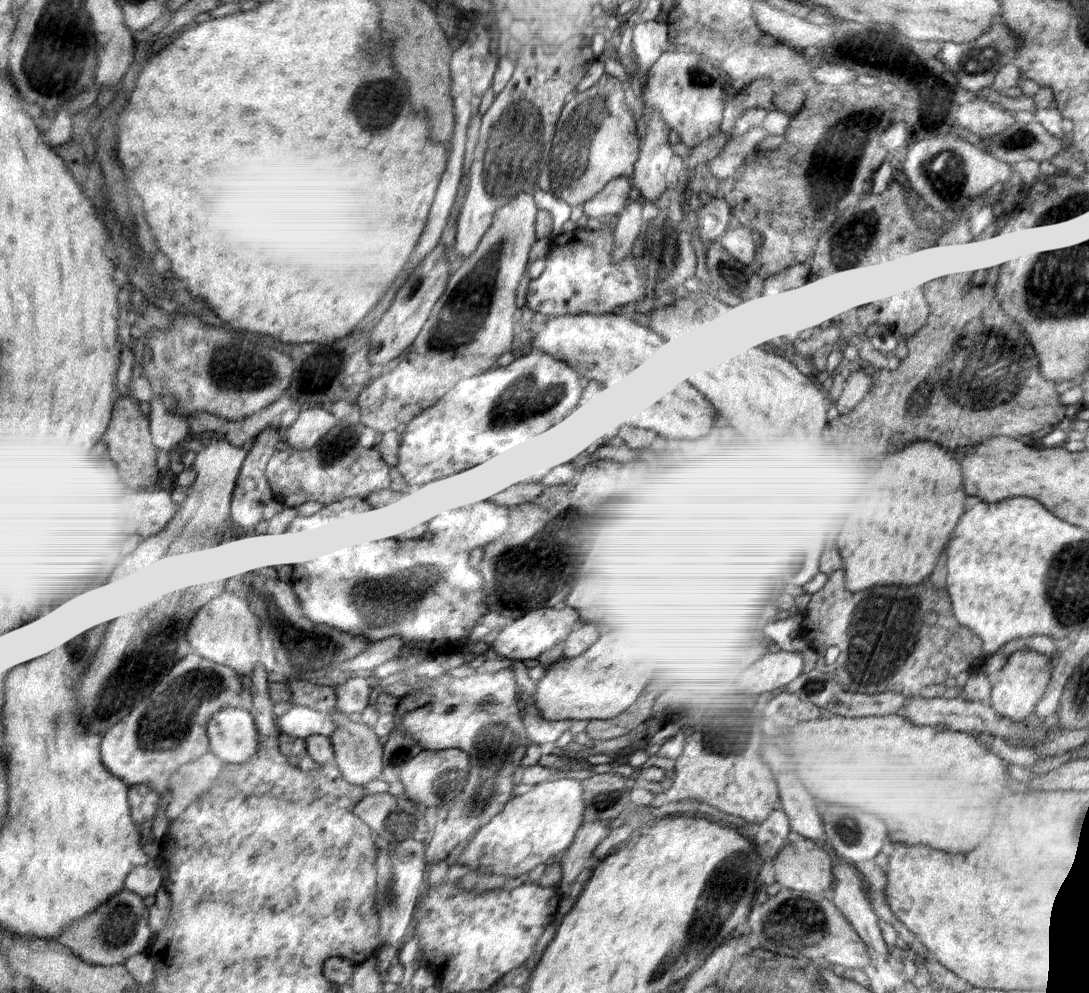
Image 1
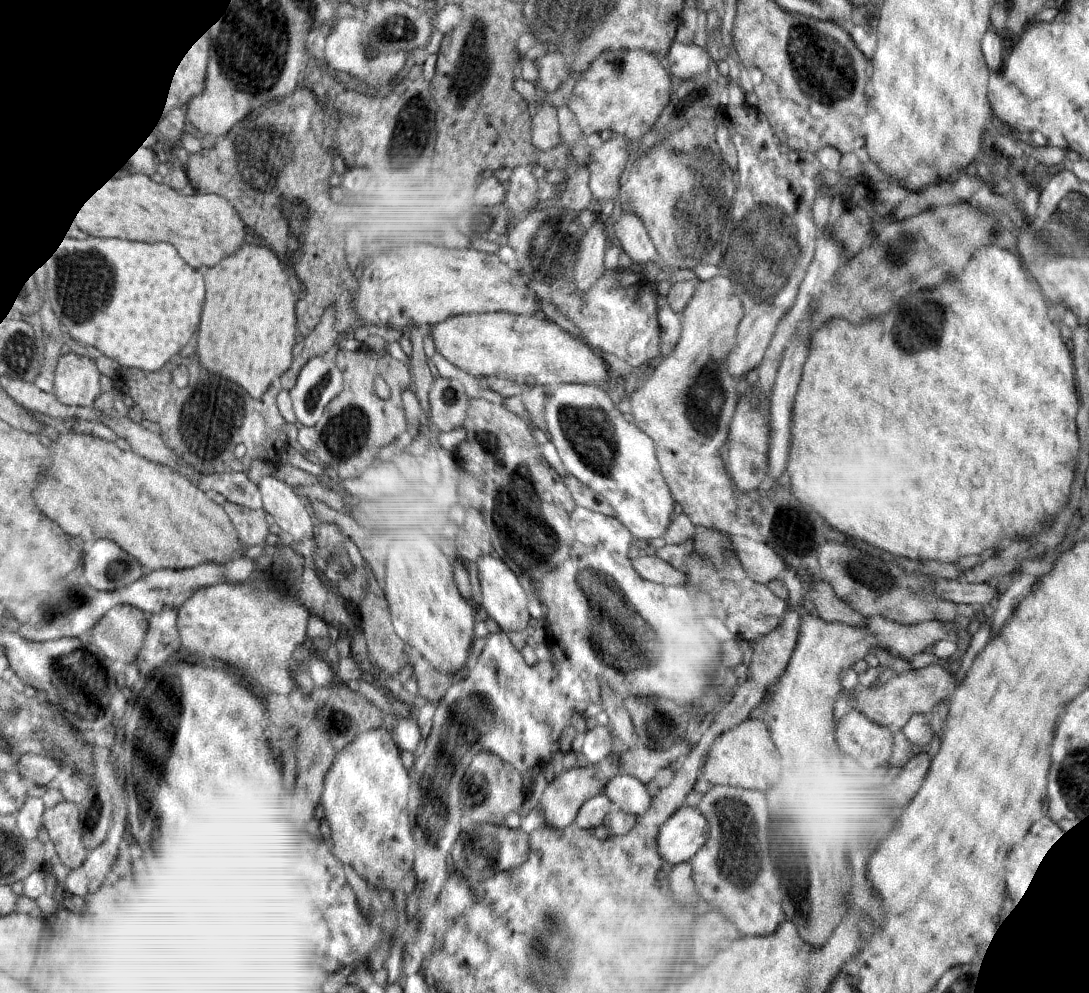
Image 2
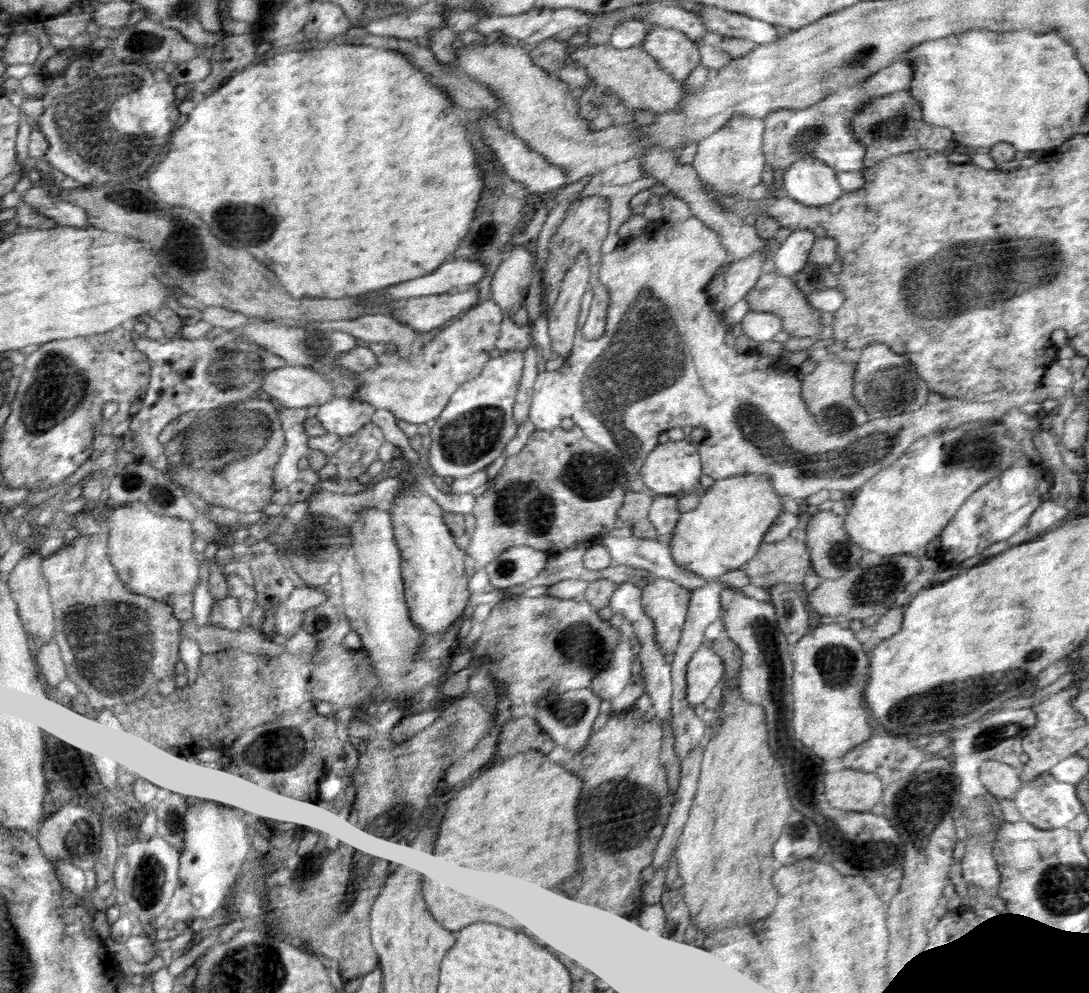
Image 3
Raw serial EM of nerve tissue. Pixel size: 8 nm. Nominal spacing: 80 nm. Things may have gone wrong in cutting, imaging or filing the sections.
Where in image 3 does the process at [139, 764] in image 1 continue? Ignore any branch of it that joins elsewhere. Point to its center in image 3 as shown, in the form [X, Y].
[822, 132]

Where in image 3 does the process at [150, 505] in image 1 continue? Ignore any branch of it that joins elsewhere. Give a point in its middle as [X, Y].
[679, 56]

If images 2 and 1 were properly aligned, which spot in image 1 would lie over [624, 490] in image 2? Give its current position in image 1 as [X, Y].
[454, 441]

